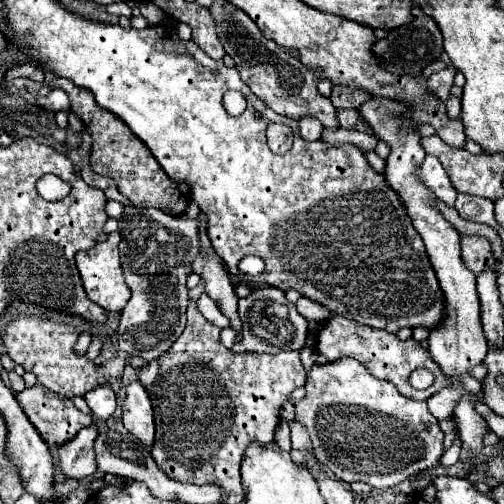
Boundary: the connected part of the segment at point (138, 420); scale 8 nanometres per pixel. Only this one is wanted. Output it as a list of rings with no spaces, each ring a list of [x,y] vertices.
[[[134,381],[126,387],[126,399],[122,403],[122,423],[128,433],[144,445],[154,443],[154,411],[150,397],[140,381]]]

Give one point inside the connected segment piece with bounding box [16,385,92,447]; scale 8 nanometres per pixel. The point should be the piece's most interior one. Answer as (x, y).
(57, 421)

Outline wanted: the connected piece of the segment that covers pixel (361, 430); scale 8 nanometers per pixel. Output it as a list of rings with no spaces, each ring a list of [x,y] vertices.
[[[342,357],[324,365],[314,363],[306,379],[306,397],[298,401],[294,409],[296,419],[308,427],[316,459],[328,467],[338,481],[344,483],[364,481],[376,489],[388,489],[420,471],[436,467],[444,453],[444,433],[440,431],[436,417],[428,411],[426,401],[412,401],[402,397],[392,383],[372,379],[364,365],[350,357]]]

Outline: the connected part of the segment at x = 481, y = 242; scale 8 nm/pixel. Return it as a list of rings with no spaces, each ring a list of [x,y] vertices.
[[[462,237],[462,261],[474,275],[488,269],[486,263],[492,259],[490,243],[484,237]]]

